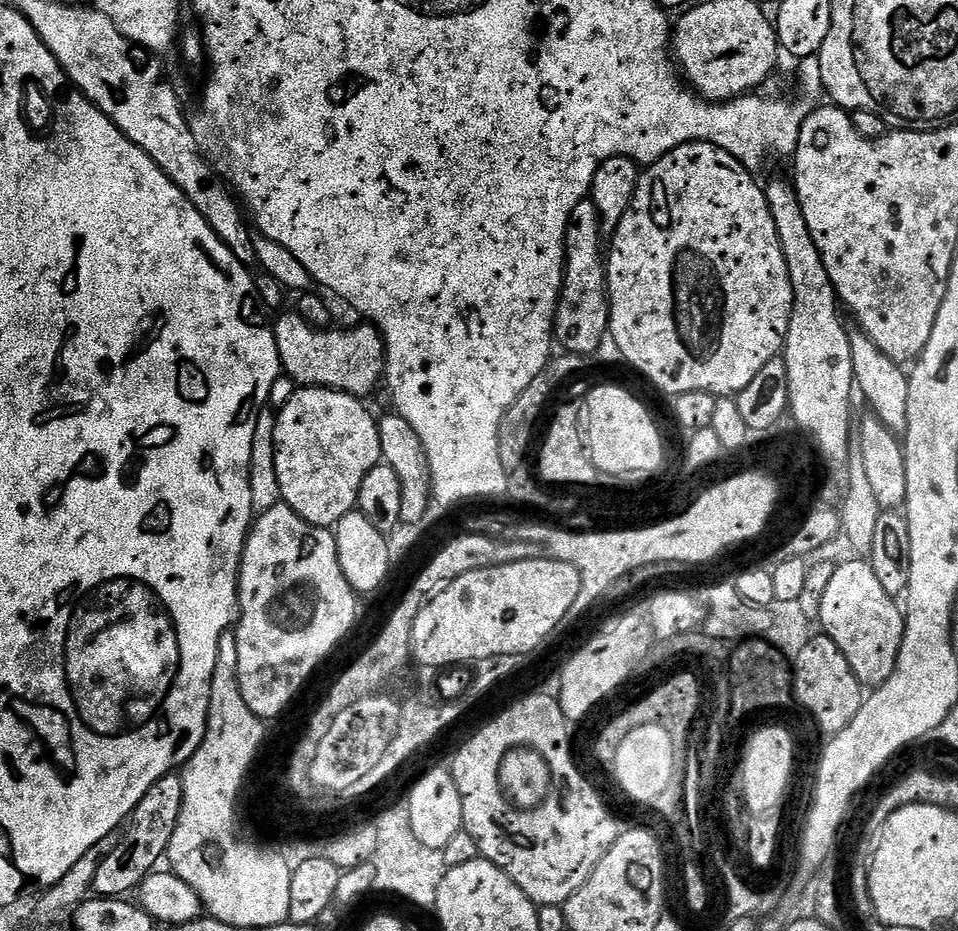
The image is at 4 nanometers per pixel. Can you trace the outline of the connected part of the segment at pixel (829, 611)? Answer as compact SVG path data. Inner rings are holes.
M867 559L847 560L836 564L834 578L830 578L830 586L822 594L818 624L824 627L823 635L829 636L834 646L846 654L846 662L850 662L850 670L854 670L861 684L879 686L896 665L904 633L904 613L901 605L882 590Z

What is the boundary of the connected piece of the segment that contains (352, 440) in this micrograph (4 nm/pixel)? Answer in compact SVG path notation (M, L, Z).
M300 386L285 405L275 413L274 466L278 470L280 499L306 522L319 528L335 529L336 523L356 508L362 478L382 460L382 442L377 417L359 396L338 392L334 388Z

